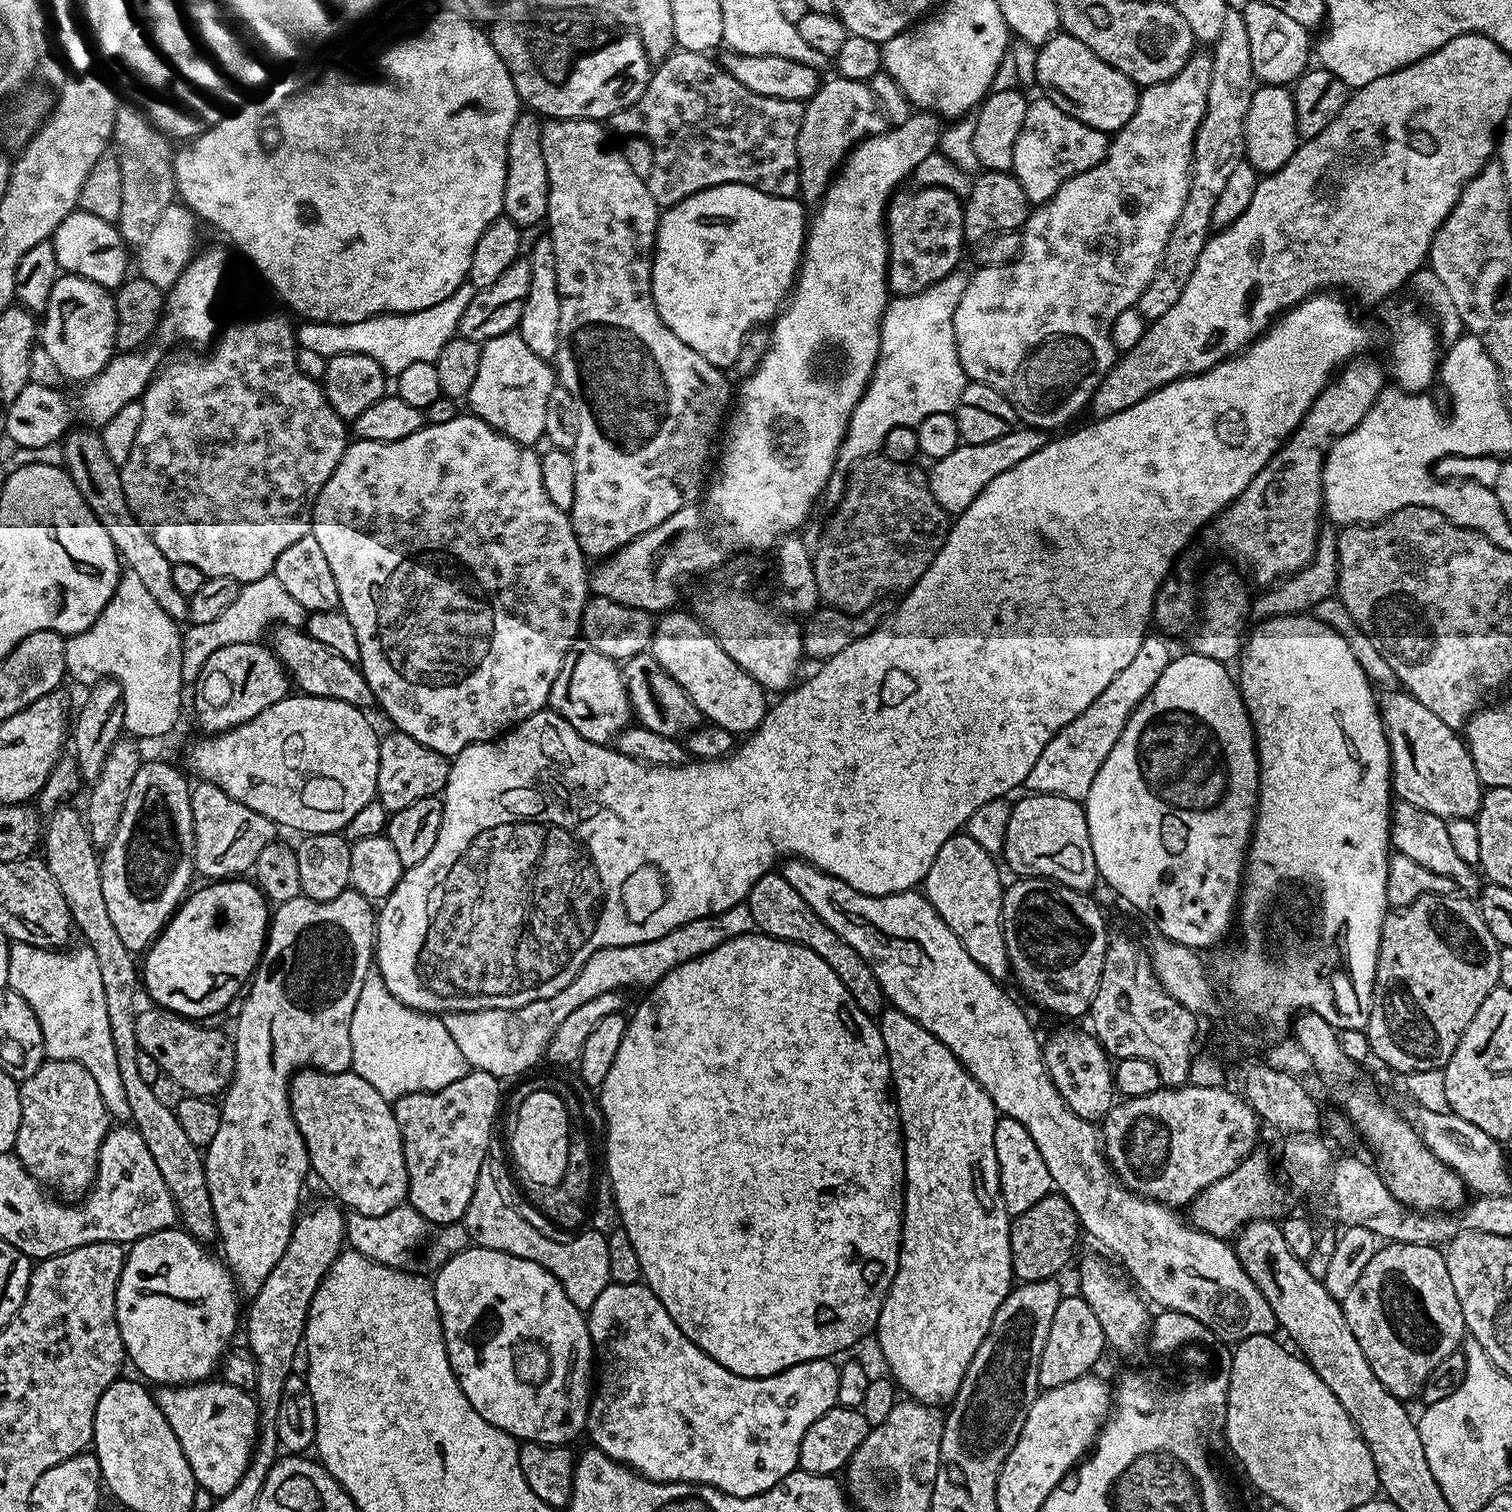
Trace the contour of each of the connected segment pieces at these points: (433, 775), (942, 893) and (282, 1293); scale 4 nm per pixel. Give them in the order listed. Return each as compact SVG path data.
M392 730L388 737L385 735L380 741L380 765L378 766L376 799L391 814L410 806L410 802L418 802L422 798L430 798L431 796L440 796L448 781L449 767L449 757L445 756L444 753L435 752L426 746L422 746L422 742L410 738L404 732Z
M967 834L951 836L938 850L934 866L924 876L923 895L938 910L938 914L958 934L966 954L982 966L995 980L1004 982L1009 979L1008 955L1004 941L1004 890L1005 881L1000 881L1000 872L996 869L993 853L982 850L974 838Z
M331 1199L328 1200L316 1200L297 1215L296 1223L292 1225L292 1236L288 1239L288 1249L274 1270L270 1270L258 1294L250 1300L252 1309L248 1312L247 1351L255 1358L258 1370L254 1393L258 1424L268 1434L275 1433L282 1416L280 1403L284 1401L284 1387L293 1375L296 1351L301 1351L304 1342L304 1326L310 1315L312 1298L346 1240L345 1213Z

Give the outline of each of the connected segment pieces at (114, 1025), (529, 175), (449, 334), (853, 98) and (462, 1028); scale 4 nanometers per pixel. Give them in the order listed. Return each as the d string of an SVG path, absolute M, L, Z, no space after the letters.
M61 805L53 811L46 820L44 833L42 836L42 852L44 861L50 874L58 883L58 888L62 891L62 896L66 899L67 908L71 912L73 925L78 932L82 932L87 947L94 950L95 960L98 962L99 973L102 977L103 993L106 997L106 1012L111 1026L111 1037L114 1041L114 1050L117 1057L118 1072L122 1079L122 1088L126 1093L127 1106L130 1107L129 1119L133 1127L142 1134L143 1141L146 1142L146 1148L149 1150L158 1172L162 1175L166 1188L170 1190L172 1200L176 1204L177 1215L180 1219L181 1227L195 1237L201 1243L208 1244L209 1241L217 1237L217 1224L213 1216L213 1206L209 1200L209 1191L206 1190L205 1170L203 1155L201 1149L196 1148L189 1137L183 1132L179 1125L175 1111L163 1106L157 1097L155 1097L151 1085L142 1081L138 1073L137 1054L140 1047L137 1044L136 1017L138 1007L136 1008L136 986L140 984L140 974L138 966L134 964L135 957L133 953L122 942L118 932L114 927L114 922L110 919L109 911L106 907L106 900L102 893L100 858L97 847L92 843L91 836L88 833L87 825L83 817L72 809L71 805Z
M524 110L514 122L514 130L510 132L503 215L513 220L521 230L528 230L535 224L543 225L547 214L548 175L546 158L542 158L542 120L537 113Z
M465 282L454 290L454 294L450 294L450 298L446 298L446 302L438 302L438 306L430 306L426 310L372 316L368 320L349 324L310 320L296 328L296 342L299 347L327 357L342 354L369 356L384 368L389 377L395 378L414 362L435 364L444 347L459 333L462 314L466 314L466 306L470 306L476 292L476 287Z
M837 75L835 79L825 79L820 89L804 104L802 126L798 130L798 196L804 202L819 201L843 165L845 156L867 136L876 136L886 128L878 102L865 81L848 80L842 75Z
M742 903L717 916L698 918L645 944L598 950L582 965L577 976L561 992L550 998L542 998L538 1002L510 1010L483 1008L477 1012L449 1012L443 1017L444 1025L446 1030L450 1030L450 1038L454 1038L458 1050L462 1050L462 1058L466 1058L475 1071L489 1072L497 1078L520 1076L527 1068L534 1067L542 1060L558 1026L562 1026L562 1021L572 1011L578 1010L578 1006L586 1006L590 998L598 998L607 992L628 990L631 984L647 985L649 981L661 980L674 966L690 958L698 958L714 950L714 946L722 946L722 942L730 938L755 931L757 926L754 914L750 914L747 903Z

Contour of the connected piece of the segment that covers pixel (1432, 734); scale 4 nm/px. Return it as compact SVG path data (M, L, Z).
M1388 690L1379 697L1384 733L1392 751L1392 786L1403 803L1430 810L1443 820L1471 820L1480 811L1485 787L1457 729L1446 726L1438 714L1426 710L1418 698L1403 690Z

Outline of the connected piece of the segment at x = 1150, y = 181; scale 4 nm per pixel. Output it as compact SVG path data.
M1197 51L1189 56L1188 61L1178 70L1174 78L1161 84L1149 84L1140 93L1140 101L1136 113L1108 141L1108 153L1104 161L1082 174L1074 174L1045 204L1037 204L1029 211L1028 220L1020 232L1020 254L1010 263L993 268L977 267L976 273L968 276L968 285L958 302L958 310L954 310L954 338L958 358L962 362L962 370L969 381L985 384L998 390L1014 406L1017 417L1027 427L1049 430L1068 424L1080 411L1087 409L1098 386L1104 381L1104 375L1111 370L1118 359L1116 347L1112 345L1111 330L1118 314L1122 310L1136 305L1142 290L1150 286L1150 278L1158 270L1164 257L1166 242L1178 222L1178 214L1182 214L1182 206L1186 206L1188 178L1192 170L1192 144L1198 134L1198 126L1206 114L1206 94L1210 90L1210 70L1212 57L1207 51Z

